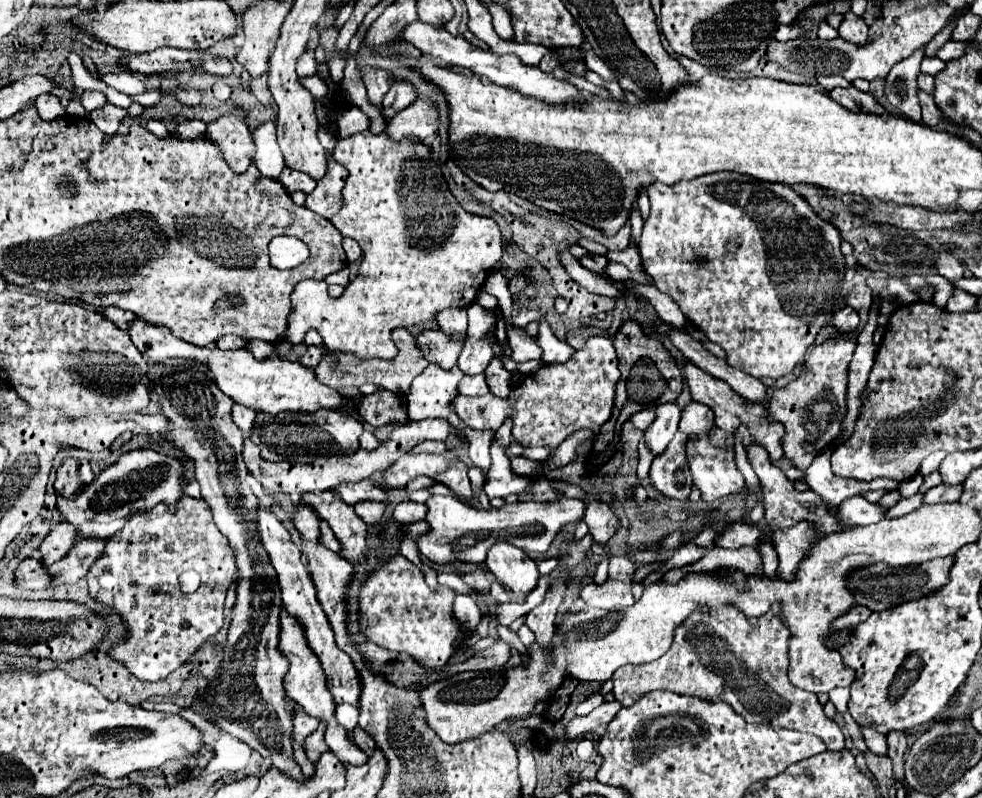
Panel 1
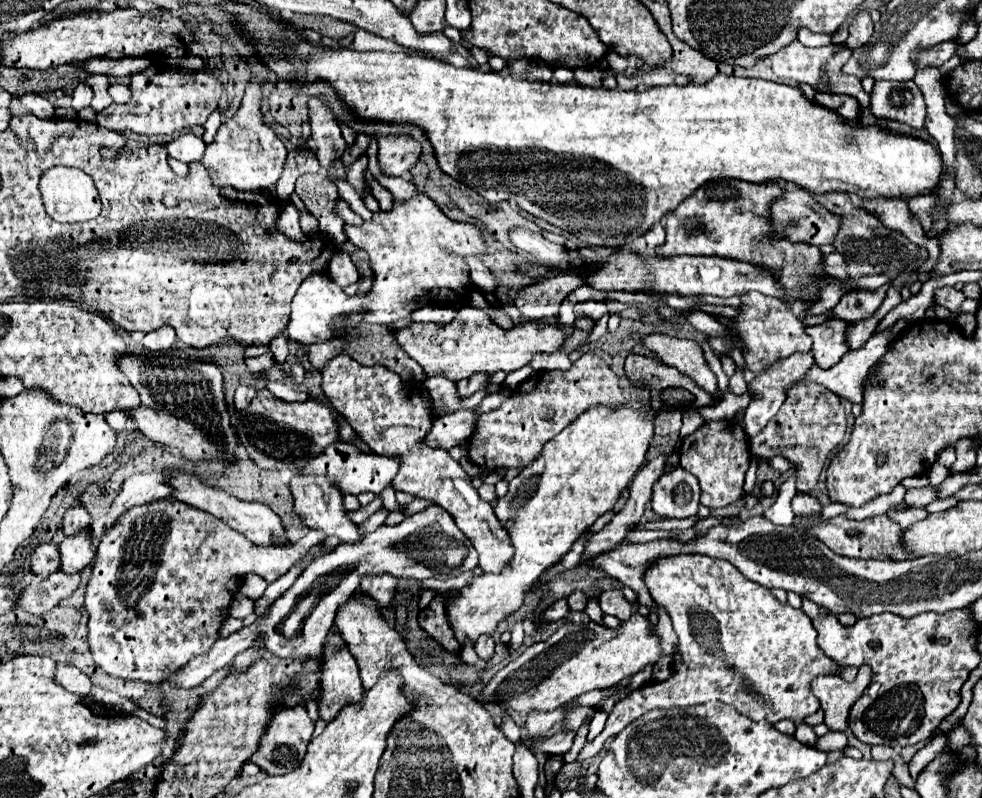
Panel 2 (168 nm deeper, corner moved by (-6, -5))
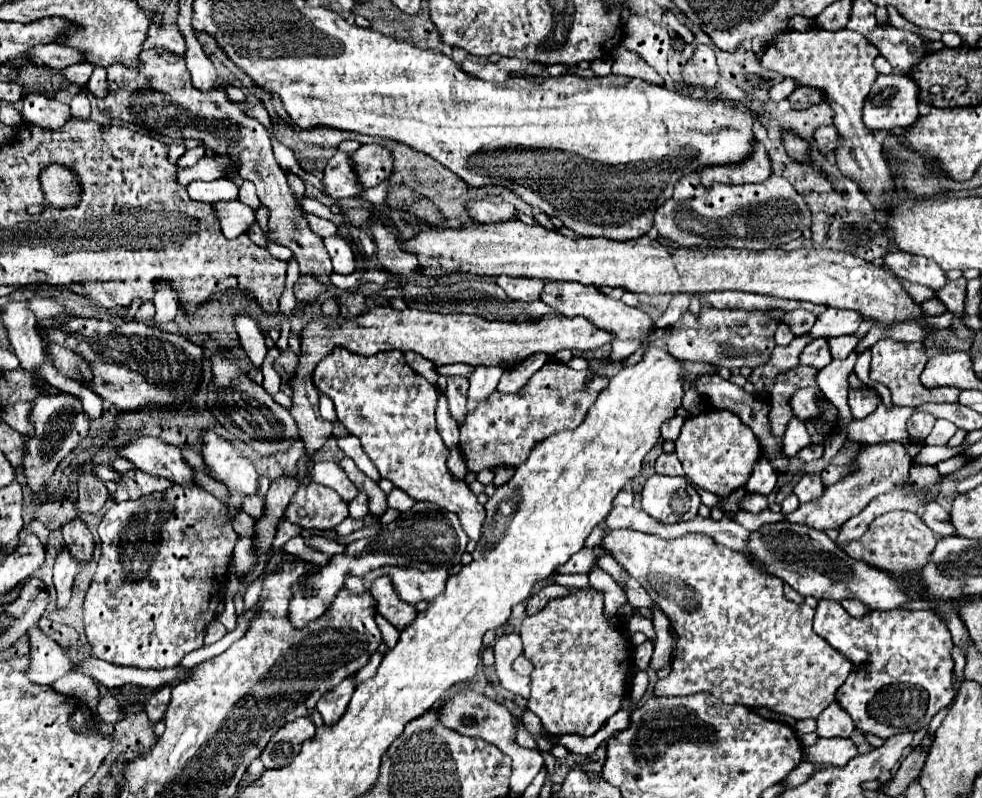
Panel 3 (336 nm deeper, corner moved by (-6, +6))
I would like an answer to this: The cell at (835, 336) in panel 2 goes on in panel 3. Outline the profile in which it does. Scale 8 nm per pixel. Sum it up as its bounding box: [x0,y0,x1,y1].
[802,337,832,369]

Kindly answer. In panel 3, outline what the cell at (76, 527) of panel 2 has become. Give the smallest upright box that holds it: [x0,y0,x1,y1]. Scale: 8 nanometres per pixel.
[62,519,94,559]

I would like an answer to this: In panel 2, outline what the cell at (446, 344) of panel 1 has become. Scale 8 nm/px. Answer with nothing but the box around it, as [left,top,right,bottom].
[392,306,566,382]

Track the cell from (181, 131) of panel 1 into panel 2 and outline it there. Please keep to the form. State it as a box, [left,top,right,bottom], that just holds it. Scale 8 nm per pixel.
[166,134,204,164]

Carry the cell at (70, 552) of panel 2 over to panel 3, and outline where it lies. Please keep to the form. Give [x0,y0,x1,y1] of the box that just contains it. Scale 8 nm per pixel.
[54,547,78,607]

